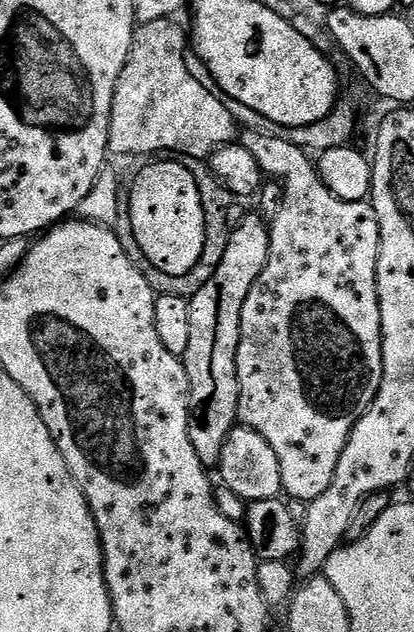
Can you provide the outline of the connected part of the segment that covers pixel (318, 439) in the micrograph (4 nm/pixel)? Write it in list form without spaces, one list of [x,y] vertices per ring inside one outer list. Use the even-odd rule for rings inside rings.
[[[243,131],[240,142],[260,162],[263,173],[267,177],[281,181],[284,190],[283,208],[280,214],[269,225],[270,253],[268,262],[256,278],[252,290],[248,290],[248,298],[242,311],[242,337],[238,347],[238,419],[243,425],[256,434],[260,434],[276,450],[276,458],[280,462],[280,478],[283,493],[291,501],[309,502],[320,498],[328,486],[332,486],[332,478],[336,474],[336,462],[340,462],[340,454],[344,454],[344,446],[350,441],[356,422],[372,406],[382,381],[382,323],[380,322],[380,298],[378,297],[378,259],[380,258],[380,222],[376,218],[373,203],[344,202],[344,198],[336,198],[332,190],[323,182],[315,161],[310,161],[311,153],[301,143],[294,144],[293,139],[285,140],[265,131]]]

